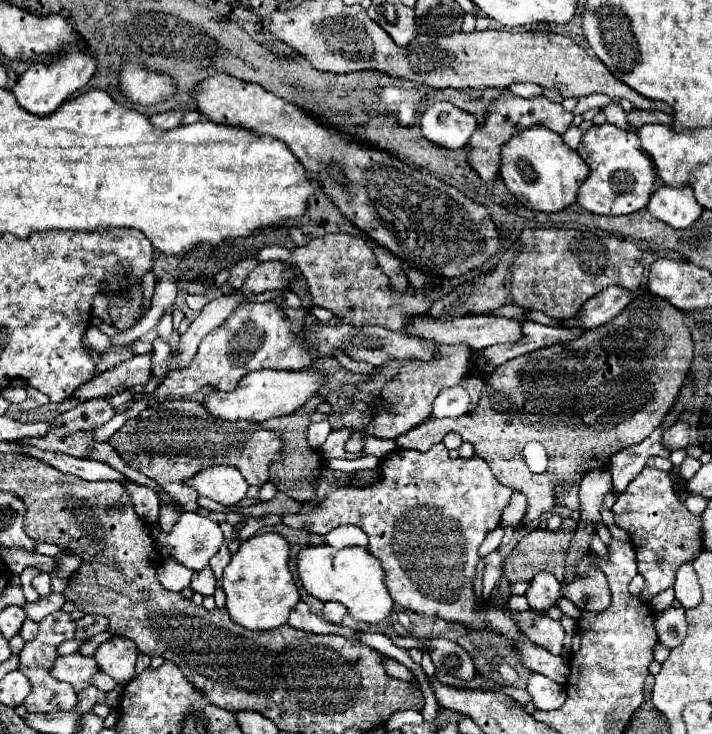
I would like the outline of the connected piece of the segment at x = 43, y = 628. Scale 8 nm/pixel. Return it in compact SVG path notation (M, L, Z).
M56 610L40 622L38 636L26 642L26 646L22 648L18 670L32 682L32 690L24 700L28 712L58 712L58 710L72 710L76 706L76 692L72 690L72 686L68 686L68 682L60 682L52 678L50 674L52 662L56 662L58 658L58 646L66 640L72 640L74 634L76 634L76 620L72 618L72 614L64 610Z

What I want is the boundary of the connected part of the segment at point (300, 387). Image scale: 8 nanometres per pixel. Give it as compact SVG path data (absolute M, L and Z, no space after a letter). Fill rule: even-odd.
M260 370L246 374L236 390L232 392L222 392L222 390L212 390L204 400L202 406L208 410L208 414L226 420L226 422L238 422L238 420L248 420L248 422L264 422L268 418L276 416L286 416L292 414L296 408L300 408L312 394L318 392L322 384L322 374L320 372L286 372L286 370Z

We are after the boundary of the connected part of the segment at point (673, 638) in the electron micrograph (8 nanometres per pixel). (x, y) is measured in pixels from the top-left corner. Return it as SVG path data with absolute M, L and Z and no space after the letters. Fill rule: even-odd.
M666 608L664 612L658 612L654 618L654 626L658 630L660 642L668 648L676 648L686 638L684 608Z

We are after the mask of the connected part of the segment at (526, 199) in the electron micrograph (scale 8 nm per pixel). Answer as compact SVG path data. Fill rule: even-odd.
M532 126L528 130L520 130L502 146L502 162L500 176L506 182L508 190L528 208L542 212L558 212L566 206L574 204L576 192L580 184L586 180L590 168L578 156L576 150L566 148L560 134Z

